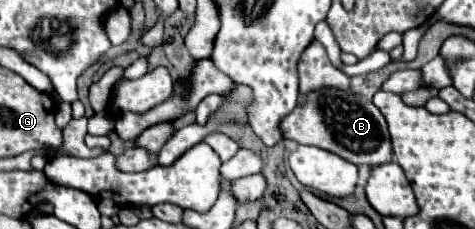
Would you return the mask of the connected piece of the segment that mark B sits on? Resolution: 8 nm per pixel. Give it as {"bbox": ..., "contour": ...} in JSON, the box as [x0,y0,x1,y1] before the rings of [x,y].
{"bbox":[280,88,392,166],"contour":[[[320,88],[306,94],[306,102],[298,104],[280,122],[282,136],[298,144],[310,144],[342,156],[344,160],[360,166],[380,166],[392,160],[392,146],[386,120],[382,112],[368,100],[354,96],[350,90]]]}

